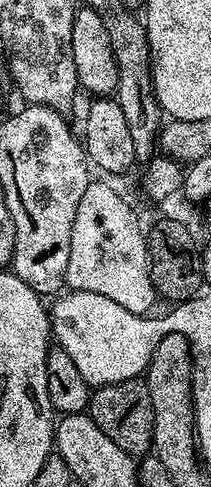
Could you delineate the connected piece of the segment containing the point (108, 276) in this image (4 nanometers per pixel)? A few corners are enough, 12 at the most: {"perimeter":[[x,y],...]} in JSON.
{"perimeter":[[92,180],[75,208],[68,290],[147,315],[147,238]]}

